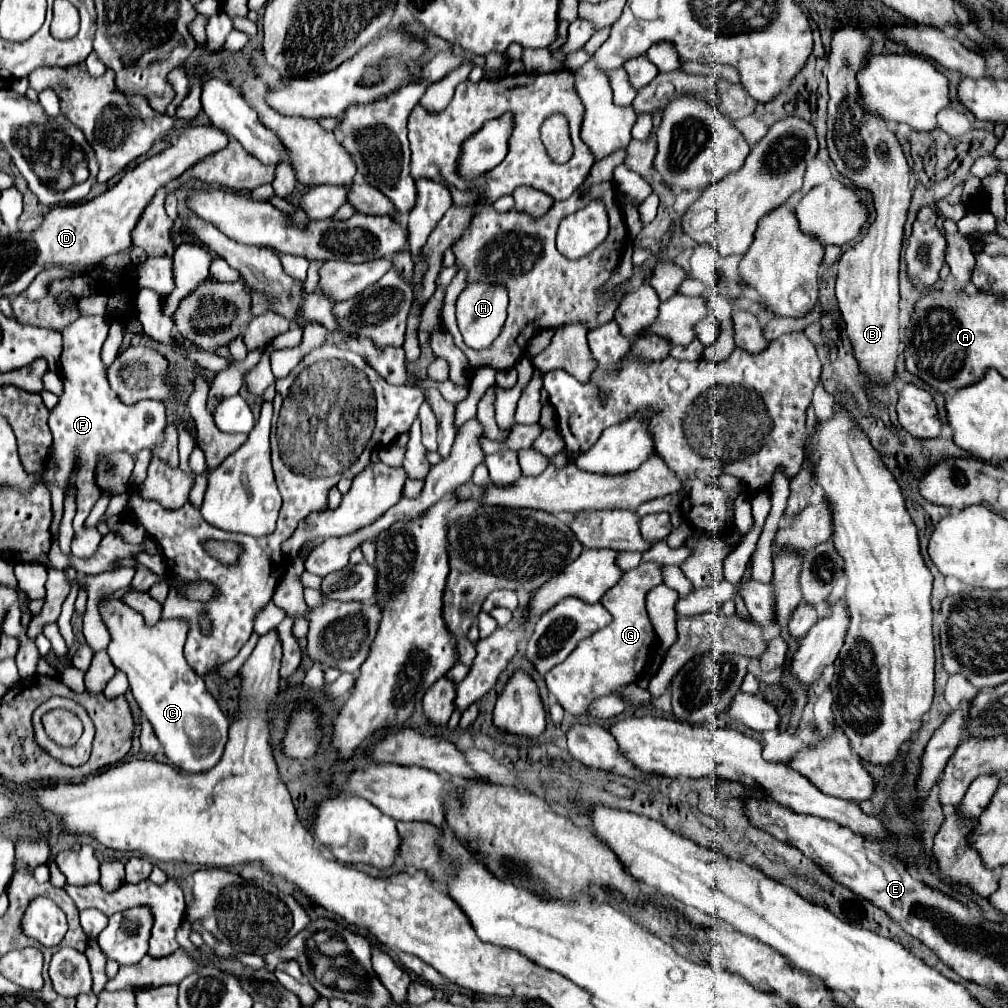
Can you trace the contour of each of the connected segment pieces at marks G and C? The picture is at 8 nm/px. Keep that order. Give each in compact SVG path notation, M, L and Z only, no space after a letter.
M641 563L639 567L623 573L623 579L619 579L619 583L603 595L603 607L611 613L613 621L605 629L583 639L561 665L553 667L545 675L549 693L555 695L565 711L573 715L583 715L593 699L601 695L611 695L621 685L639 679L655 643L655 631L645 609L645 595L649 593L649 589L661 583L661 565Z
M101 601L99 611L111 633L107 653L113 665L127 673L133 697L153 725L167 759L177 765L177 769L187 773L211 769L223 755L229 719L223 715L217 699L205 687L203 677L199 677L183 657L187 623L181 619L169 619L149 627L143 623L139 613L117 601Z

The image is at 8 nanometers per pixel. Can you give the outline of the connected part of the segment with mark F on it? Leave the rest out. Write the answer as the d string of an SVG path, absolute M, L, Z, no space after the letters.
M79 317L69 323L63 335L63 353L61 367L57 371L63 393L59 403L50 413L48 425L53 436L53 445L45 459L43 483L49 489L59 489L63 495L73 493L77 503L77 513L72 522L75 536L71 543L71 552L79 559L91 559L102 540L97 529L85 529L83 523L101 497L101 487L95 477L97 457L117 451L137 453L139 449L155 449L163 441L163 431L167 427L165 405L161 401L145 399L135 405L125 405L117 393L109 387L105 367L101 363L101 345L107 337L109 321L105 317Z

